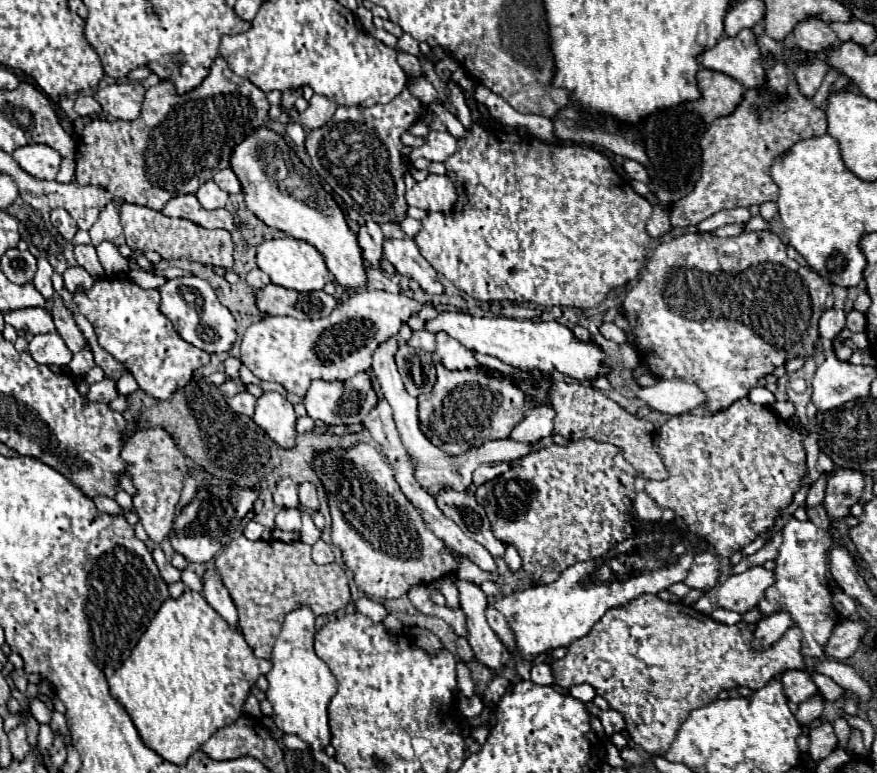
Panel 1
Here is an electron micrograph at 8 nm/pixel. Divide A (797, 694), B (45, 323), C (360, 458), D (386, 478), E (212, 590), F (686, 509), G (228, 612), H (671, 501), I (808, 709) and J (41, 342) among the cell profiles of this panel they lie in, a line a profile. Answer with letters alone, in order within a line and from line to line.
A
B
C D
E G
F H
I
J

